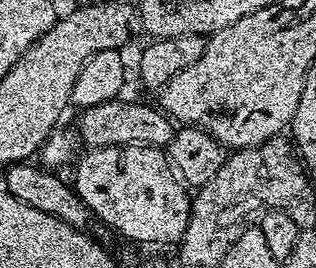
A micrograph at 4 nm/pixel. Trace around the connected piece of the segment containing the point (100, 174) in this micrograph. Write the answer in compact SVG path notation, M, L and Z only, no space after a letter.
M146 145L97 147L86 154L75 171L73 186L98 222L100 219L108 223L135 243L178 244L191 214L192 196L172 171L160 148Z

